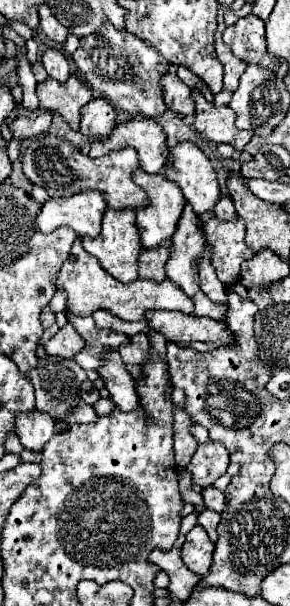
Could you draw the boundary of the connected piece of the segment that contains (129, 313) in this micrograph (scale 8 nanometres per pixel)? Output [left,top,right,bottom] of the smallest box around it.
[56,240,194,322]

